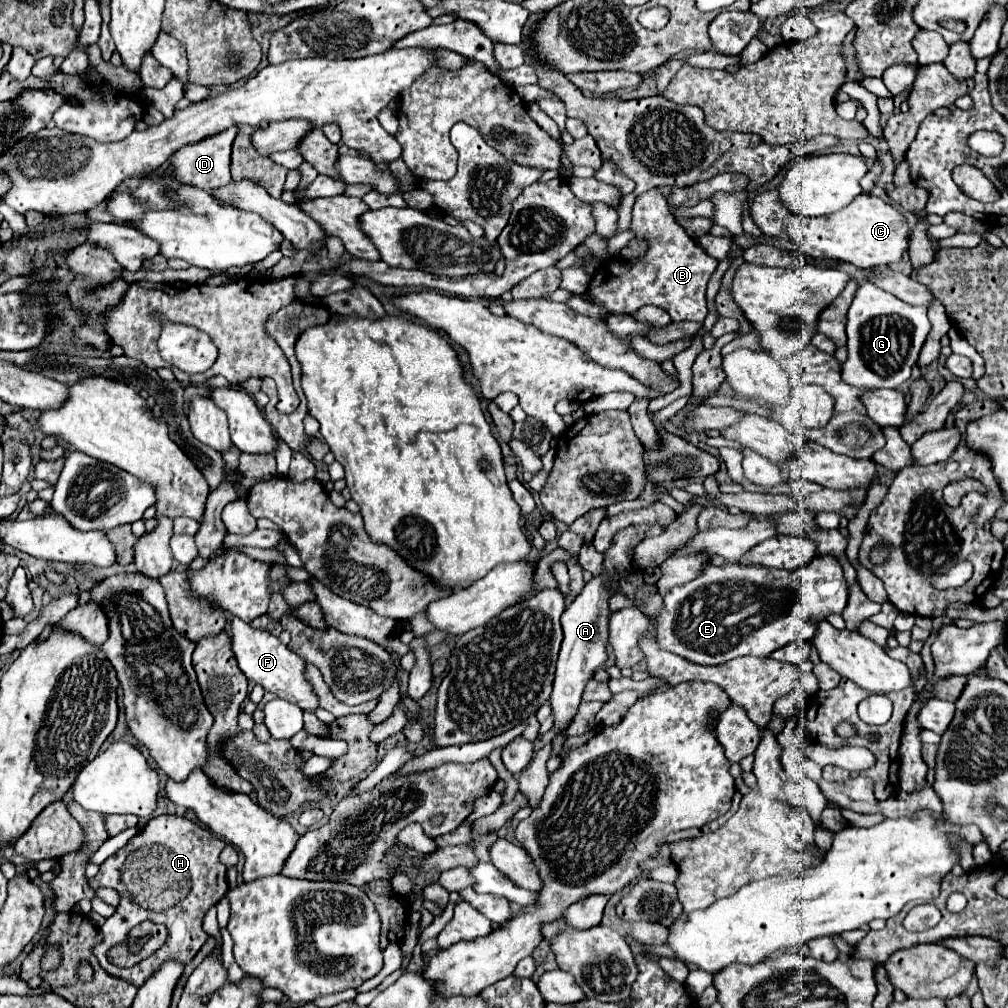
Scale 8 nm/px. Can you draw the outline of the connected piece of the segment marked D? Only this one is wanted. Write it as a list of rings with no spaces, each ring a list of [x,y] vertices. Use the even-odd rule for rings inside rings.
[[[230,126],[224,132],[218,132],[214,136],[208,136],[196,144],[188,144],[184,148],[180,148],[174,156],[172,156],[172,166],[174,166],[174,174],[178,176],[178,180],[186,182],[186,184],[194,184],[202,190],[214,190],[220,188],[222,184],[230,182],[230,150],[232,150],[232,142],[238,134],[238,126]]]

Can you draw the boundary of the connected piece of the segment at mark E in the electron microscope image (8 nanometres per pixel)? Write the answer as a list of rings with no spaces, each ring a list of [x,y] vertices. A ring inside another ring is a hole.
[[[814,556],[810,564],[794,572],[774,572],[762,566],[738,566],[728,564],[724,568],[708,566],[692,582],[672,588],[664,596],[664,612],[658,616],[658,646],[676,656],[682,656],[694,664],[718,666],[738,656],[770,656],[776,648],[782,648],[794,640],[806,640],[814,636],[818,620],[830,612],[842,612],[848,600],[846,580],[842,566],[832,556]]]

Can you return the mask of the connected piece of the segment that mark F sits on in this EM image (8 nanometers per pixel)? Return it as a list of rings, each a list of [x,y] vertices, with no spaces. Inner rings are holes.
[[[230,618],[230,630],[232,630],[232,652],[238,660],[240,670],[246,674],[248,680],[254,684],[260,684],[264,690],[300,706],[302,710],[314,712],[318,708],[318,698],[312,692],[312,686],[304,680],[304,660],[296,656],[286,644],[282,644],[274,634],[268,630],[252,628],[248,622],[242,622],[240,618]]]

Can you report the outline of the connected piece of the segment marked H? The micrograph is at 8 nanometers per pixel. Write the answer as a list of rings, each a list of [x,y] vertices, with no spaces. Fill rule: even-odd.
[[[162,814],[152,818],[144,830],[140,830],[122,850],[100,864],[100,872],[90,878],[90,886],[108,886],[118,890],[122,896],[116,912],[102,924],[104,956],[98,956],[98,962],[110,976],[126,980],[140,988],[150,976],[160,970],[164,962],[176,960],[186,964],[194,958],[194,954],[208,938],[202,928],[204,914],[228,892],[224,872],[226,866],[218,858],[224,846],[226,844],[218,836],[198,826],[196,822],[184,816]],[[144,920],[164,924],[168,928],[164,946],[154,956],[140,960],[132,968],[120,968],[108,962],[106,952],[118,944],[126,944],[130,930]]]

